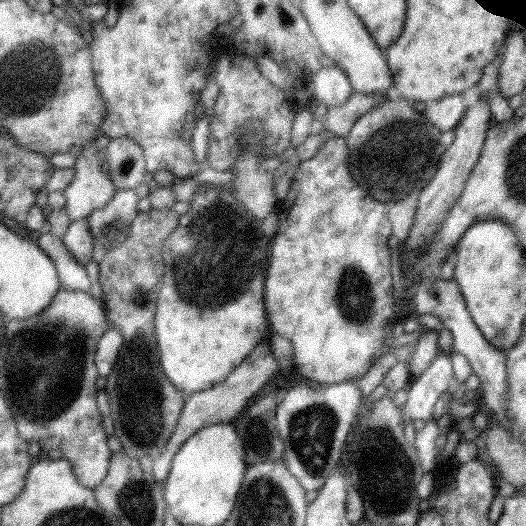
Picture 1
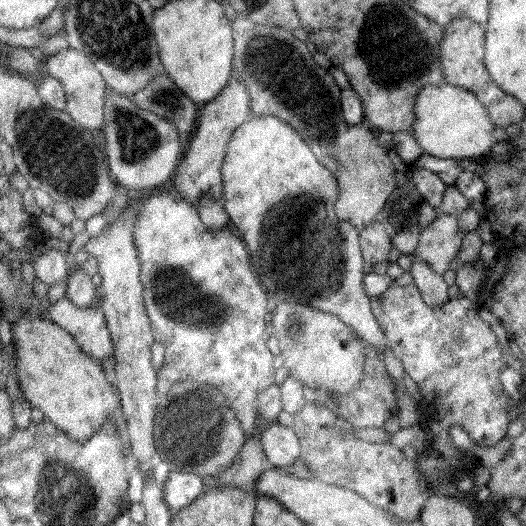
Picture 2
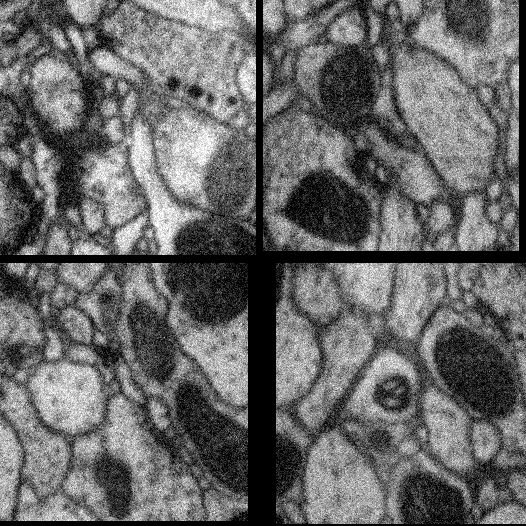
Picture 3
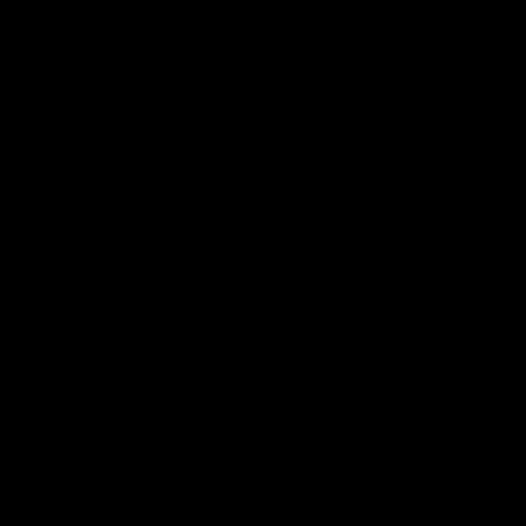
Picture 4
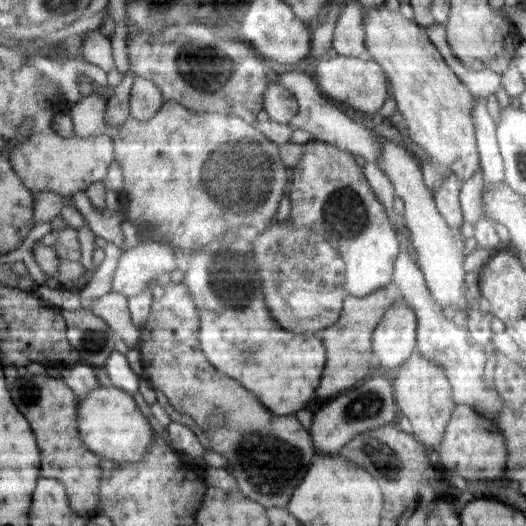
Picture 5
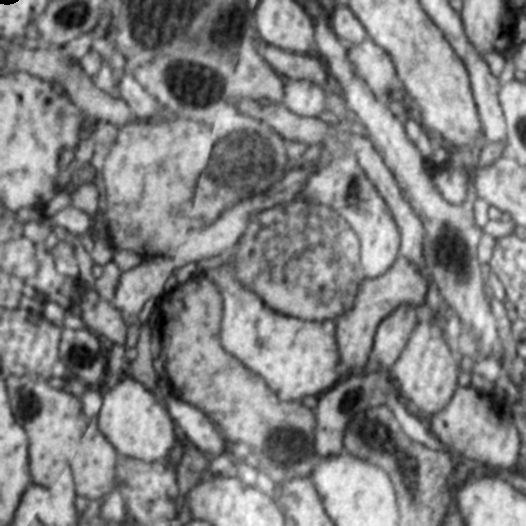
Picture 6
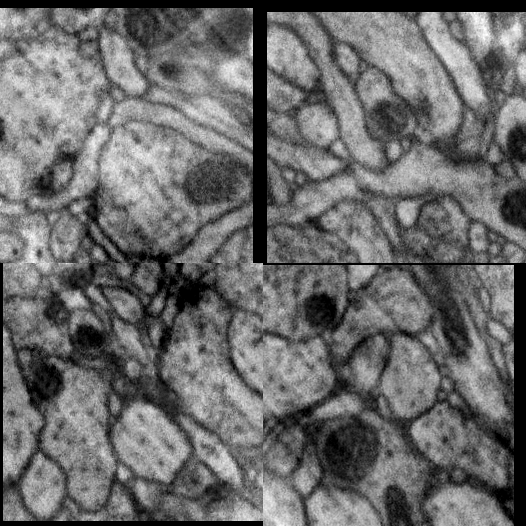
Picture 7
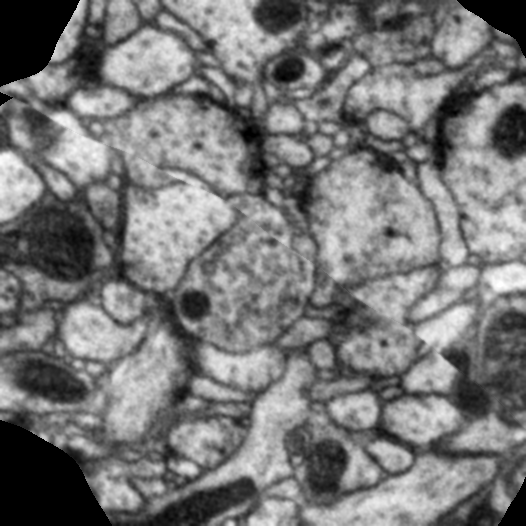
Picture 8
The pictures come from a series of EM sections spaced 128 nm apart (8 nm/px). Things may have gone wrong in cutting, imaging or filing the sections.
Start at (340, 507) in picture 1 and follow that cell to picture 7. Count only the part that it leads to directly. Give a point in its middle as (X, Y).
(412, 381)

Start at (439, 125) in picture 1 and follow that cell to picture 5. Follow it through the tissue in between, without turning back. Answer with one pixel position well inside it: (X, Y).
(349, 40)

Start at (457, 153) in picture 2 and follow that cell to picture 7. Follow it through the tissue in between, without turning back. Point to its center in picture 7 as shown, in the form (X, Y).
(149, 442)

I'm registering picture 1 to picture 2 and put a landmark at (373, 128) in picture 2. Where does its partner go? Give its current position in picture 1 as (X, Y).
(99, 323)

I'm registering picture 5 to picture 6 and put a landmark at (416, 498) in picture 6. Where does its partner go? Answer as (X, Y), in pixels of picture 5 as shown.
(410, 512)

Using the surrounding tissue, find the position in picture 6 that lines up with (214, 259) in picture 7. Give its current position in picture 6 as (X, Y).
(231, 238)

